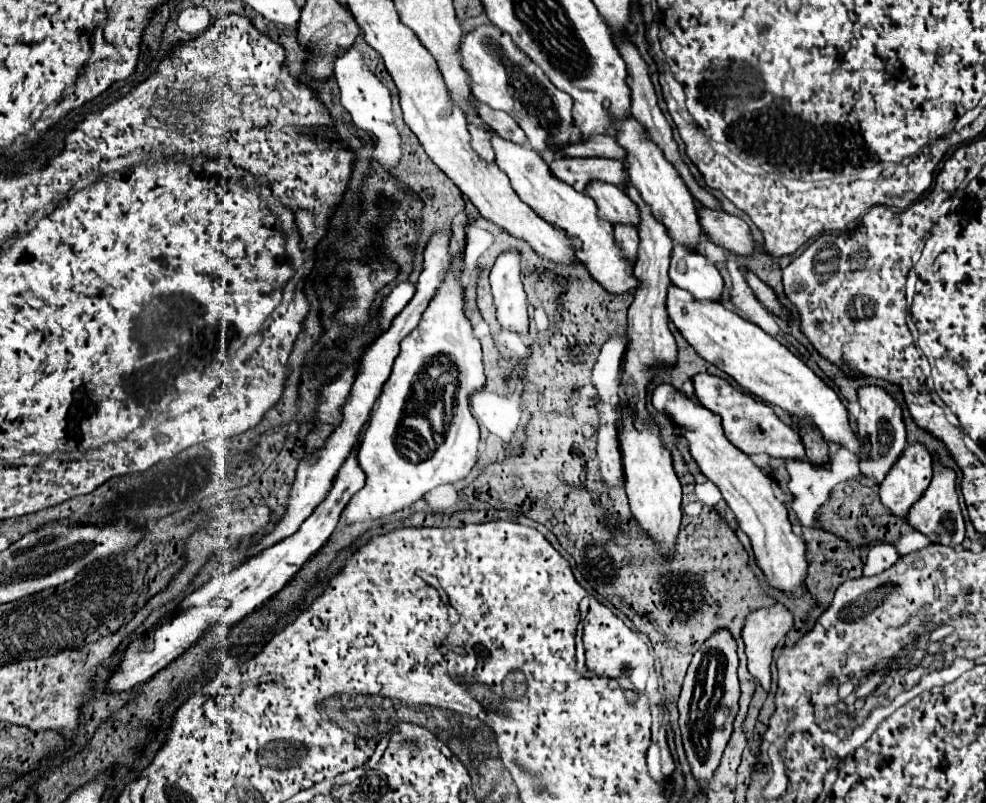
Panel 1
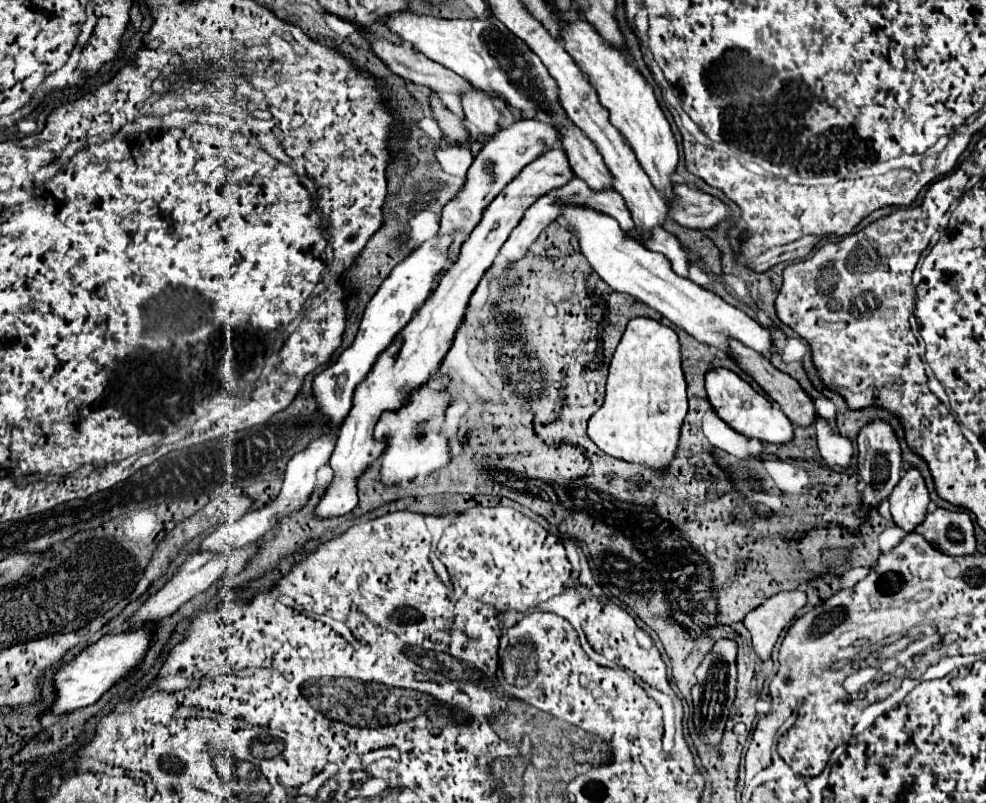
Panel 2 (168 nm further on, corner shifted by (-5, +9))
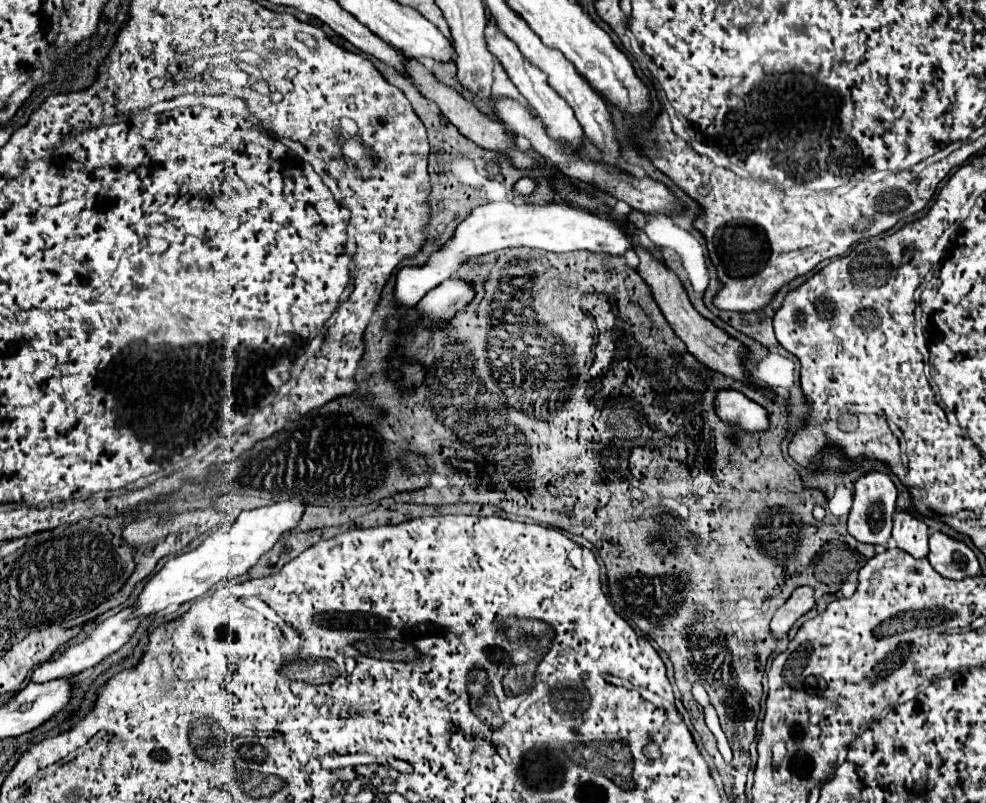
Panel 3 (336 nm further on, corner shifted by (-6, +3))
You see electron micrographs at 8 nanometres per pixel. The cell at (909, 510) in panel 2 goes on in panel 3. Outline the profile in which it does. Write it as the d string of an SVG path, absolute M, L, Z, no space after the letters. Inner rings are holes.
M898 511L894 515L892 537L894 537L898 549L910 553L912 557L916 557L916 559L928 557L928 527L916 515Z

